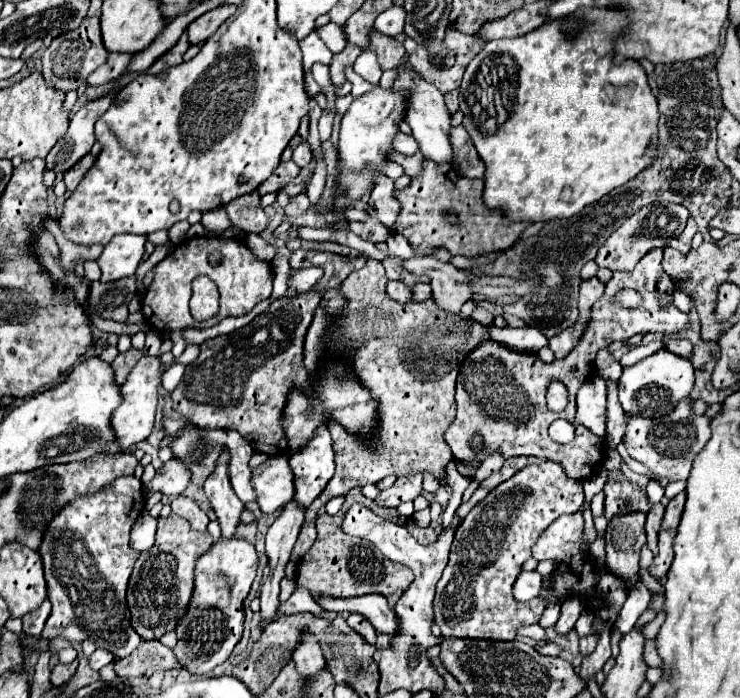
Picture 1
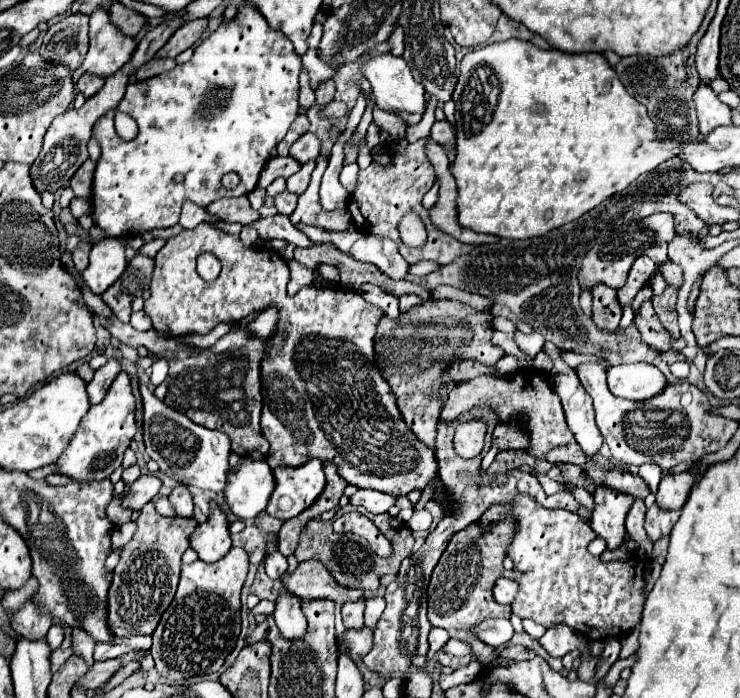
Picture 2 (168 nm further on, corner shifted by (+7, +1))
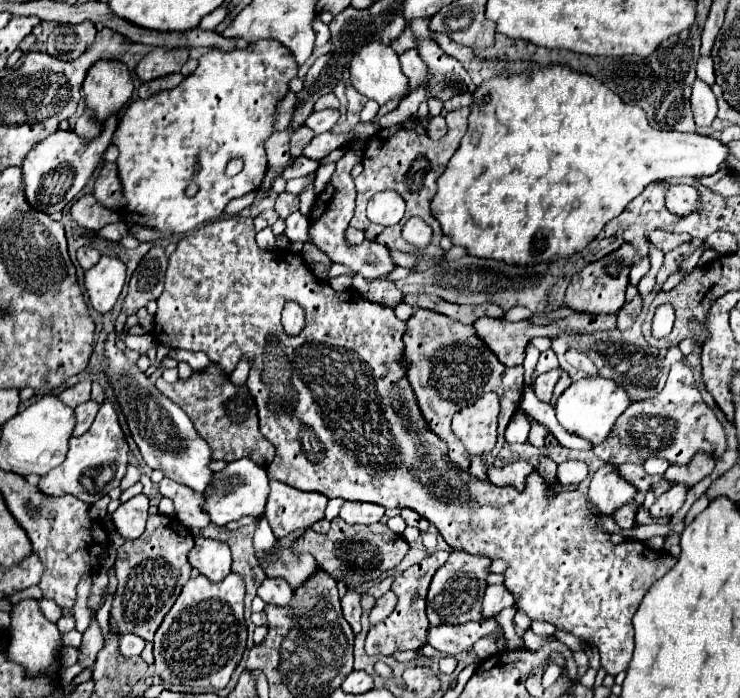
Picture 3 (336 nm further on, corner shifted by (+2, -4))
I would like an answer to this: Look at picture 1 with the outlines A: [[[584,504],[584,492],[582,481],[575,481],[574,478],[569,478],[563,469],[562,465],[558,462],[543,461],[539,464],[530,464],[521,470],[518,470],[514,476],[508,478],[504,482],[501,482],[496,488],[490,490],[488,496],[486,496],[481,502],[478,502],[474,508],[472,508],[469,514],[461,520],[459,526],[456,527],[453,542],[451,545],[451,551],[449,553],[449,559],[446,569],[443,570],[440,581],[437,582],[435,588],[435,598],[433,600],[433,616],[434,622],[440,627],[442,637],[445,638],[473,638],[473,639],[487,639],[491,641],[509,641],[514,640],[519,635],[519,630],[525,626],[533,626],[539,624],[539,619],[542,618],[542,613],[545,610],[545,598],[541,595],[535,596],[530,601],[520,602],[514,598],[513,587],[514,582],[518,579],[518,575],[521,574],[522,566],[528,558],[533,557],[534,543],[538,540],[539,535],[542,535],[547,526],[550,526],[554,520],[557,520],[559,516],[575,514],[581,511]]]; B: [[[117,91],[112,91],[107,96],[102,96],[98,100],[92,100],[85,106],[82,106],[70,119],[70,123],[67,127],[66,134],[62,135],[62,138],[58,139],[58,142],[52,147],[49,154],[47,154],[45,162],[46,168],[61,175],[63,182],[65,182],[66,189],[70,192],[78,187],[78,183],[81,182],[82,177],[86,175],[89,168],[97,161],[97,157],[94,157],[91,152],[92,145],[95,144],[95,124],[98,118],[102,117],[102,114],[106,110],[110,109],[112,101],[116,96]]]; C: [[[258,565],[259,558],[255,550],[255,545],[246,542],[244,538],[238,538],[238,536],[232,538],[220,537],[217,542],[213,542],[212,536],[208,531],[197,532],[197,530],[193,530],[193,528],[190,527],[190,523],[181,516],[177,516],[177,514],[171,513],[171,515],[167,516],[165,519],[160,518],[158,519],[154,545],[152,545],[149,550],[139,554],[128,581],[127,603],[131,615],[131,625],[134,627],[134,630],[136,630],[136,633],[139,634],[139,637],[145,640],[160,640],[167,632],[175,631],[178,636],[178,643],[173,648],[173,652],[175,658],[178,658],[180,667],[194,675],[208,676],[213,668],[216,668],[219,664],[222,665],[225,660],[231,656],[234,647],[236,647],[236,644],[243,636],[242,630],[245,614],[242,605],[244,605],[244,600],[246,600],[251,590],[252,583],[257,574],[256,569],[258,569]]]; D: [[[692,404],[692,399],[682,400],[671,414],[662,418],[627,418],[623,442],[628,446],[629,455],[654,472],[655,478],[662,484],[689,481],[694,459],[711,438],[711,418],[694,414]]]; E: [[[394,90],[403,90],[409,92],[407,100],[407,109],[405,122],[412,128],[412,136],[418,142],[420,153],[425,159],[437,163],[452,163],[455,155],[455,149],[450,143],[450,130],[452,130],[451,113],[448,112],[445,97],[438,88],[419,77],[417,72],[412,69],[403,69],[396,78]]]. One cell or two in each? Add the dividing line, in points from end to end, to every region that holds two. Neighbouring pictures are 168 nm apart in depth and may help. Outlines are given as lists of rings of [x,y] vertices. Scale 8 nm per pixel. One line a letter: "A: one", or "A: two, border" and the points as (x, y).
A: one
B: two, border (89, 153), (86, 153), (61, 175)
C: two, border (213, 542), (195, 563), (193, 591), (189, 605), (175, 625), (175, 630)
D: one
E: one

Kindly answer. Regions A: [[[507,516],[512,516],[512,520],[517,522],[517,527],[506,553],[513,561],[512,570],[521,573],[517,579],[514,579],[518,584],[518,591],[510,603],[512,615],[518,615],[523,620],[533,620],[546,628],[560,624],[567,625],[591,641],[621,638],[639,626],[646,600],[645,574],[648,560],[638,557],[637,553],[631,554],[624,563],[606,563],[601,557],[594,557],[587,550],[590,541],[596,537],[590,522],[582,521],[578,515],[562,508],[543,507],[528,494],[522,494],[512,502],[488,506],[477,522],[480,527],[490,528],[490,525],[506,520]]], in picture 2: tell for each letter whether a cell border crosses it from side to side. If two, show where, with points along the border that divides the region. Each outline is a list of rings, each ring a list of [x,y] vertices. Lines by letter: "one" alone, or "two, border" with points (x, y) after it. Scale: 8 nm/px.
A: one

